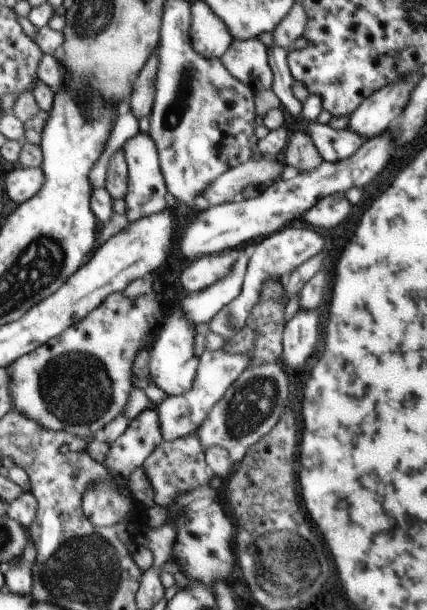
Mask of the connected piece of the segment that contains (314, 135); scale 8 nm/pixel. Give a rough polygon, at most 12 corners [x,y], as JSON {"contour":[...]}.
{"contour":[[306,121],[323,161],[338,163],[366,141],[352,130]]}

